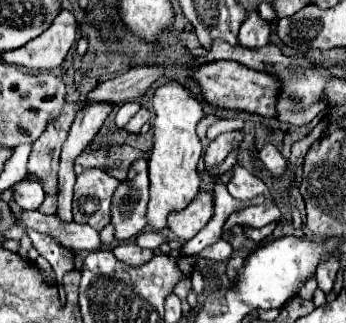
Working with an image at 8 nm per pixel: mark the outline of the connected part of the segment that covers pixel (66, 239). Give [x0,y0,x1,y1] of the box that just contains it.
[22,211,104,251]

